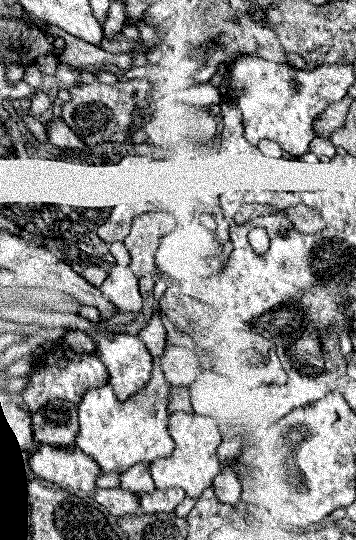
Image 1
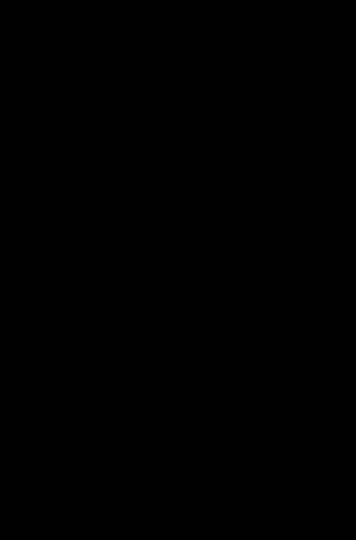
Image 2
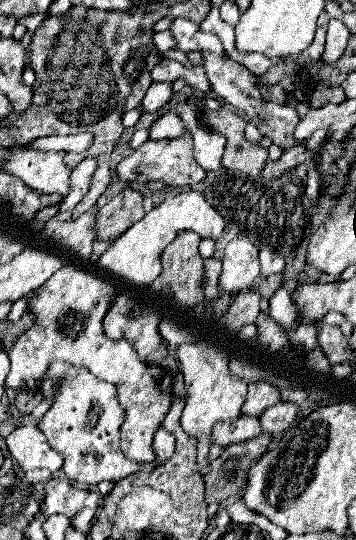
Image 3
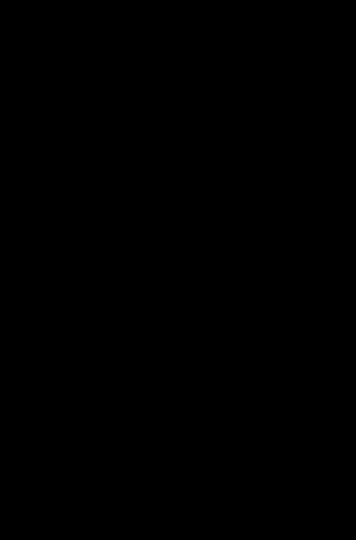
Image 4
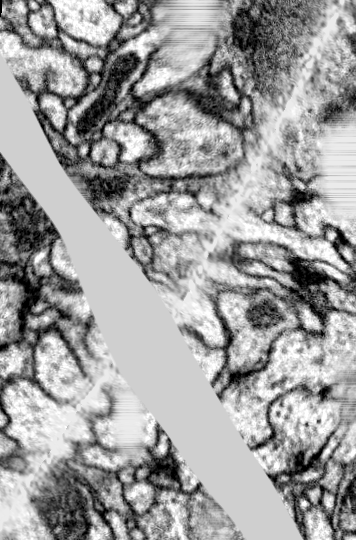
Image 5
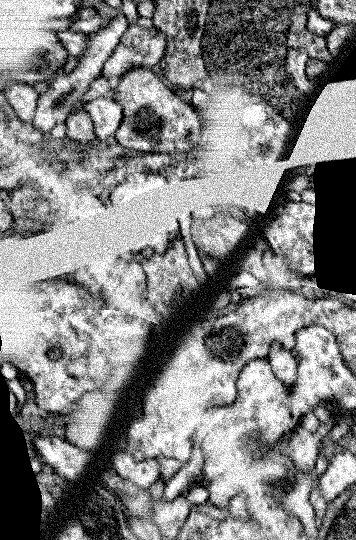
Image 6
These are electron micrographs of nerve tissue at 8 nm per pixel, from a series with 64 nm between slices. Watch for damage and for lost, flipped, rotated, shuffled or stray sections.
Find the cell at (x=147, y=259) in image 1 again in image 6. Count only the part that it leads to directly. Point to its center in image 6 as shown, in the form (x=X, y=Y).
(x=175, y=291)

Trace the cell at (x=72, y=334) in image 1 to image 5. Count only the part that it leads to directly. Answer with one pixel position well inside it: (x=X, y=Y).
(x=40, y=323)

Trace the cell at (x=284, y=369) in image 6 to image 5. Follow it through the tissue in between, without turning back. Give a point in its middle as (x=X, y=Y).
(x=310, y=320)

